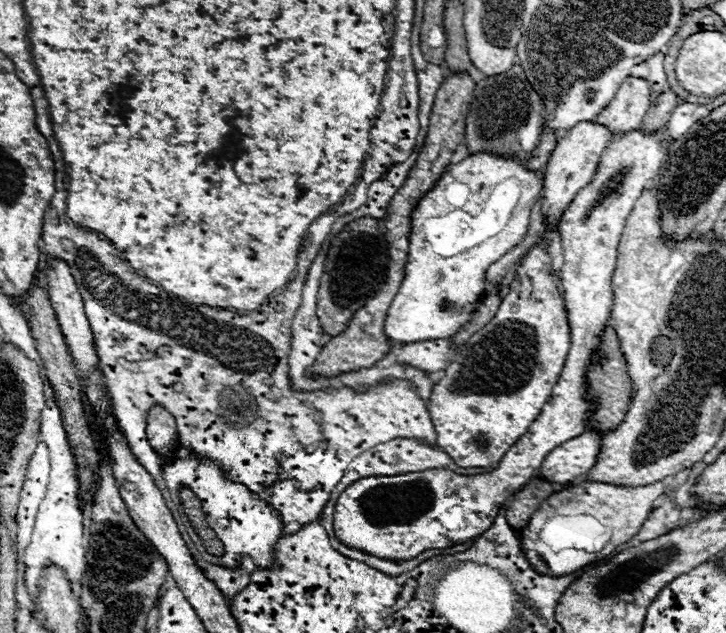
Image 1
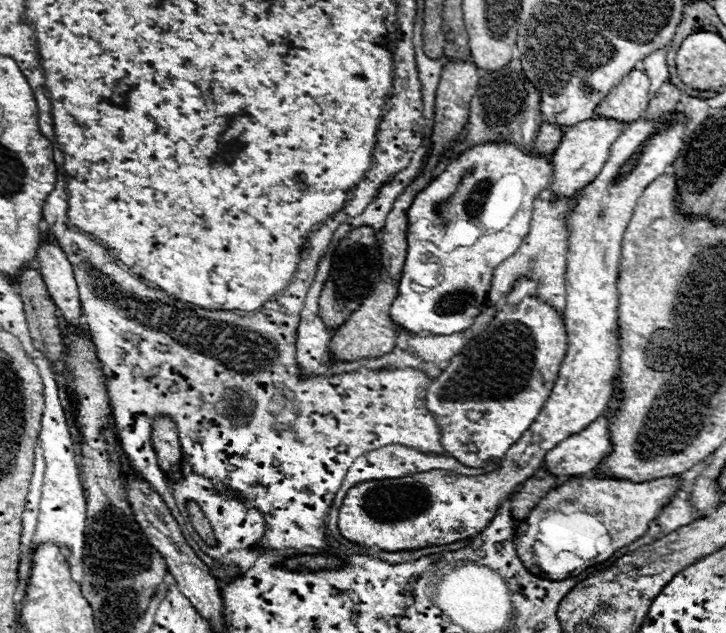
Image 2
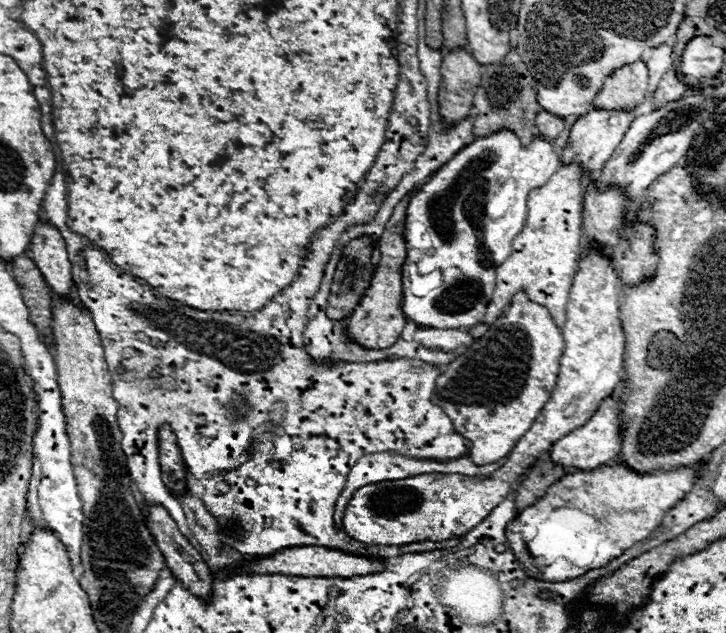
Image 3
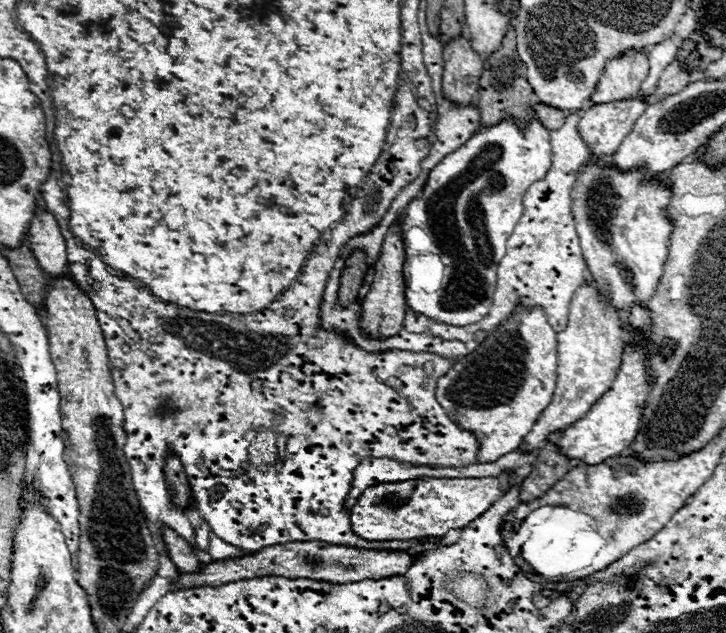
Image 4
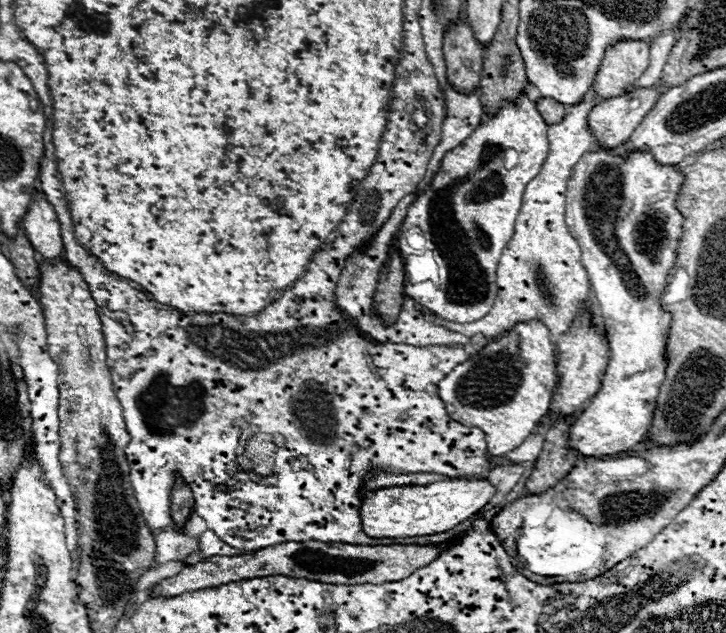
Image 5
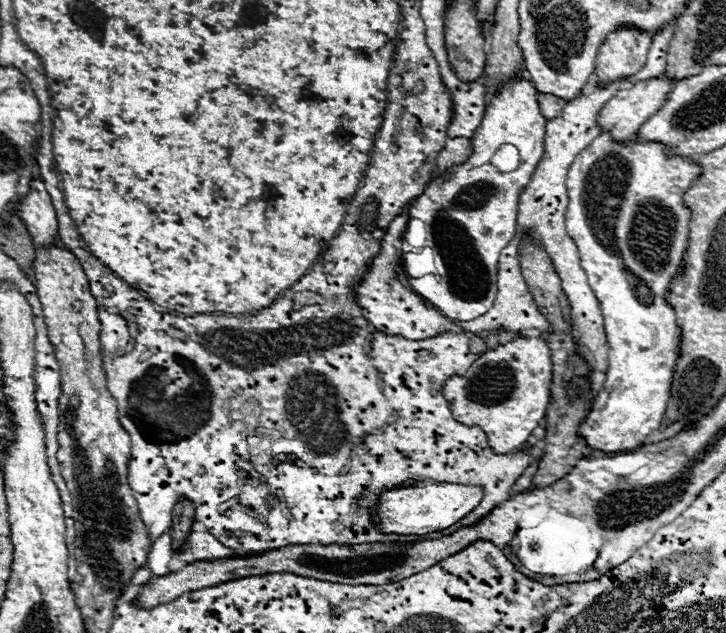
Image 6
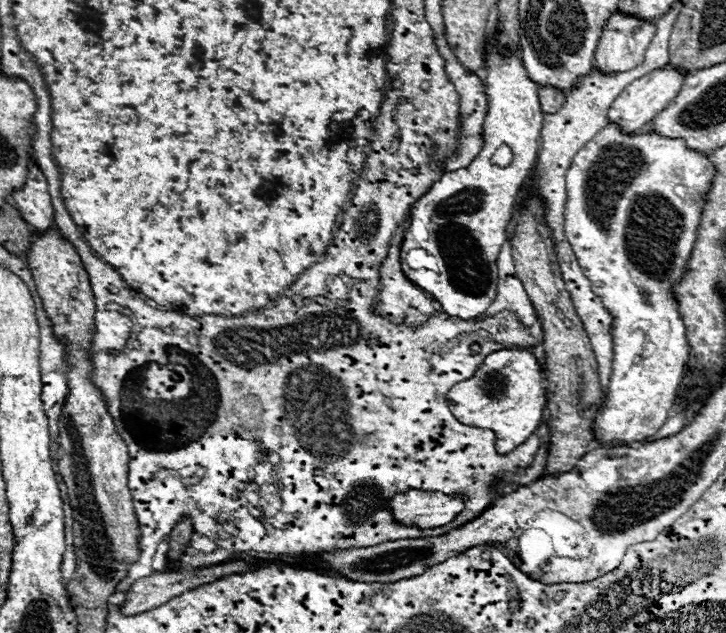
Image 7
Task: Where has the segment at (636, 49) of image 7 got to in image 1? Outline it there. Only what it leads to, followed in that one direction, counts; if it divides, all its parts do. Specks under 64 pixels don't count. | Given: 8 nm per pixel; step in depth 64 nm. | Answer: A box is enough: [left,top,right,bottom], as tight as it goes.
[596,76,652,136]

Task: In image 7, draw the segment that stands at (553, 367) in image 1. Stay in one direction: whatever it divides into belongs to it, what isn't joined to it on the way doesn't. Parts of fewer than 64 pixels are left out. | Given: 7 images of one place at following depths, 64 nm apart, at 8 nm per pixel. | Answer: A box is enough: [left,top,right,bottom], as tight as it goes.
[446,348,544,454]

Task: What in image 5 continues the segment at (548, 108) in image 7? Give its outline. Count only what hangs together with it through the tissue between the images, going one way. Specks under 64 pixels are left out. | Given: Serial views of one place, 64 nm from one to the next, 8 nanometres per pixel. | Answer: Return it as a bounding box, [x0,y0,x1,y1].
[536,98,566,126]

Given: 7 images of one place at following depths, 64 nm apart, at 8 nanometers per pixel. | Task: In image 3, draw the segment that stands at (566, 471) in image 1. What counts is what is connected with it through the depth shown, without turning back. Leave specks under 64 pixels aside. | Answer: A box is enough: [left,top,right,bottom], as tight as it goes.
[550,398,622,470]

